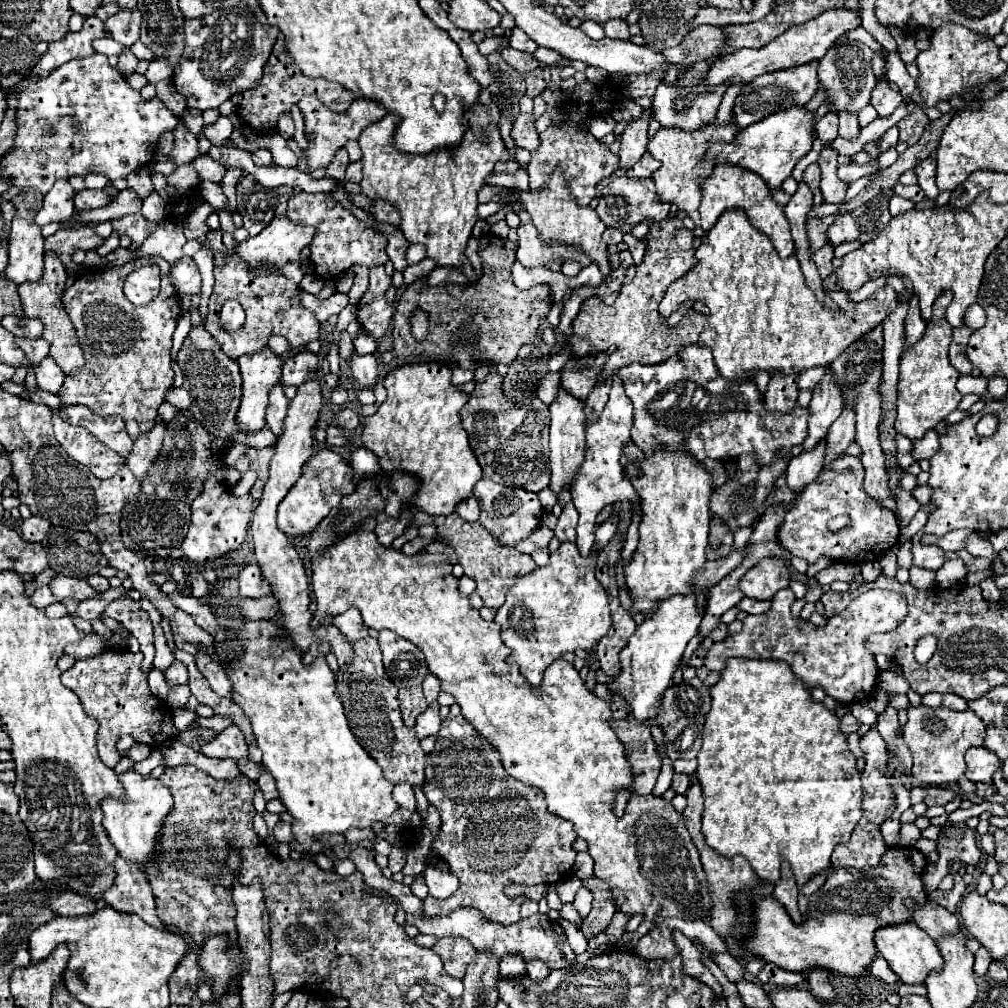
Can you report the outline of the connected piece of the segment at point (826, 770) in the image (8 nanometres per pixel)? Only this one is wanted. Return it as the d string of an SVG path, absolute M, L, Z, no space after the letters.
M730 658L726 662L726 668L720 672L720 680L716 686L710 688L712 692L712 708L706 714L704 730L702 730L702 750L698 754L698 780L702 786L702 796L704 796L704 810L702 810L702 834L706 836L706 844L720 852L722 856L744 856L752 870L768 882L776 882L780 878L780 864L782 860L788 860L792 866L792 872L796 876L798 886L802 886L806 880L822 872L824 868L830 866L830 856L836 844L848 842L854 826L858 824L862 810L862 782L860 782L860 772L856 768L856 756L848 750L848 734L840 730L840 718L824 706L824 702L814 702L810 696L810 688L798 680L786 662L778 660L750 660L750 658Z

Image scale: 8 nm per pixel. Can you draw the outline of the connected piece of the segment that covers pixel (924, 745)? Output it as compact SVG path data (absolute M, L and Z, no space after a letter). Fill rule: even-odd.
M908 706L908 722L902 728L904 742L908 744L914 766L912 774L918 780L930 782L930 784L942 784L942 782L956 782L964 770L964 754L972 746L984 744L984 722L972 712L954 712L948 708L926 708L926 706Z

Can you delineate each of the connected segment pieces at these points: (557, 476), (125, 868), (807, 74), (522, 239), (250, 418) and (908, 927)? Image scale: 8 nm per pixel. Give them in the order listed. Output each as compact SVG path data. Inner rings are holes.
M558 386L558 396L550 404L550 472L552 482L550 488L554 494L560 494L564 484L570 484L578 466L584 460L584 428L586 428L586 414L584 414L584 400L570 396L562 386Z
M118 856L118 860L114 862L114 868L116 868L116 878L114 878L114 884L104 892L104 900L120 912L138 914L142 920L146 920L156 928L168 928L156 916L154 896L142 872L134 872L134 868L130 868L130 864L122 860L122 856Z
M818 62L802 64L798 68L790 68L786 72L766 72L766 76L758 76L750 84L744 84L744 90L734 102L734 120L740 128L746 128L772 112L790 108L790 106L804 106L818 90L818 76L816 76Z
M520 208L516 214L520 216L516 258L522 266L544 266L550 260L576 260L584 262L584 266L590 264L590 258L586 252L582 252L582 248L574 248L570 244L542 244L542 238L530 220L530 214L524 208Z
M268 346L262 348L262 352L254 352L254 354L246 354L246 356L240 356L238 358L238 364L240 364L240 374L242 374L242 380L244 380L244 386L242 386L242 404L240 404L240 410L238 410L238 416L236 420L240 422L240 426L244 430L250 430L250 432L256 432L264 426L264 414L266 414L266 404L268 404L268 392L274 384L280 382L280 376L282 376L282 358L276 356Z
M914 922L882 926L874 934L874 942L876 942L878 952L886 958L890 968L898 974L898 978L904 984L924 984L926 976L932 970L942 970L944 960L940 956L940 950L938 950L936 942L926 932L922 932L922 928L918 928Z

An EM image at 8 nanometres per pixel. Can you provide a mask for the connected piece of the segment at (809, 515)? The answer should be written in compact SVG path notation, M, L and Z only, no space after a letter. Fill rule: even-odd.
M840 456L838 460L830 462L820 474L818 478L808 484L802 492L798 492L798 496L794 496L794 492L790 492L790 488L786 488L786 480L782 480L782 476L774 482L774 488L766 500L766 504L762 508L758 508L758 516L762 512L766 512L766 508L770 508L770 504L790 504L790 512L786 512L786 518L782 522L782 526L778 528L778 542L782 544L782 548L786 548L792 556L804 558L806 562L814 564L822 554L838 560L838 562L852 562L852 564L864 564L864 562L872 562L876 560L876 556L888 548L892 548L898 542L898 520L894 516L894 512L882 508L878 502L874 502L872 498L868 498L862 490L862 482L864 482L864 468L860 458L856 456ZM838 514L848 514L852 518L852 524L846 530L840 532L830 532L828 530L828 520L838 516Z

